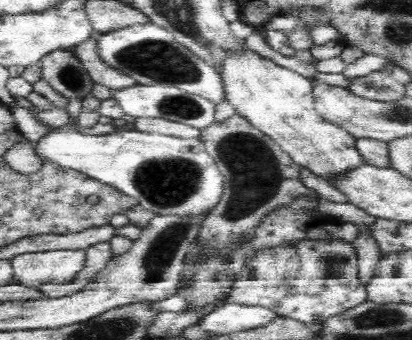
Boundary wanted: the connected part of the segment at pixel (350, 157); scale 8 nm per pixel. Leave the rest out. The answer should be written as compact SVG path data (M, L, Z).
M234 35L233 39L235 39L237 46L233 50L227 50L227 54L221 58L218 73L223 83L224 97L236 108L236 112L248 118L253 126L256 126L267 136L271 136L271 139L277 142L279 147L285 150L285 153L290 154L293 161L303 168L306 167L316 176L326 178L327 175L348 170L364 162L355 149L355 137L336 124L323 120L315 112L312 93L314 80L251 50L251 47L247 46L248 40Z

